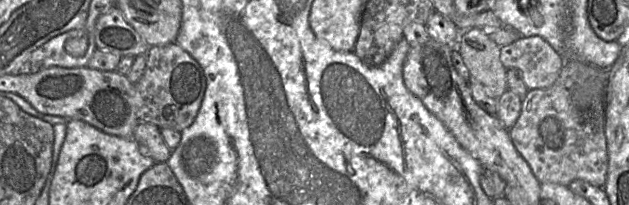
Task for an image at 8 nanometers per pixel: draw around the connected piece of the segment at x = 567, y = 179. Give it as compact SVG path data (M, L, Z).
M557 80L547 88L530 89L522 98L520 116L509 129L511 140L527 161L532 172L540 183L556 183L563 186L581 179L598 187L603 187L608 171L608 149L604 132L604 116L602 118L590 118L583 115L572 100L570 90L562 81Z

